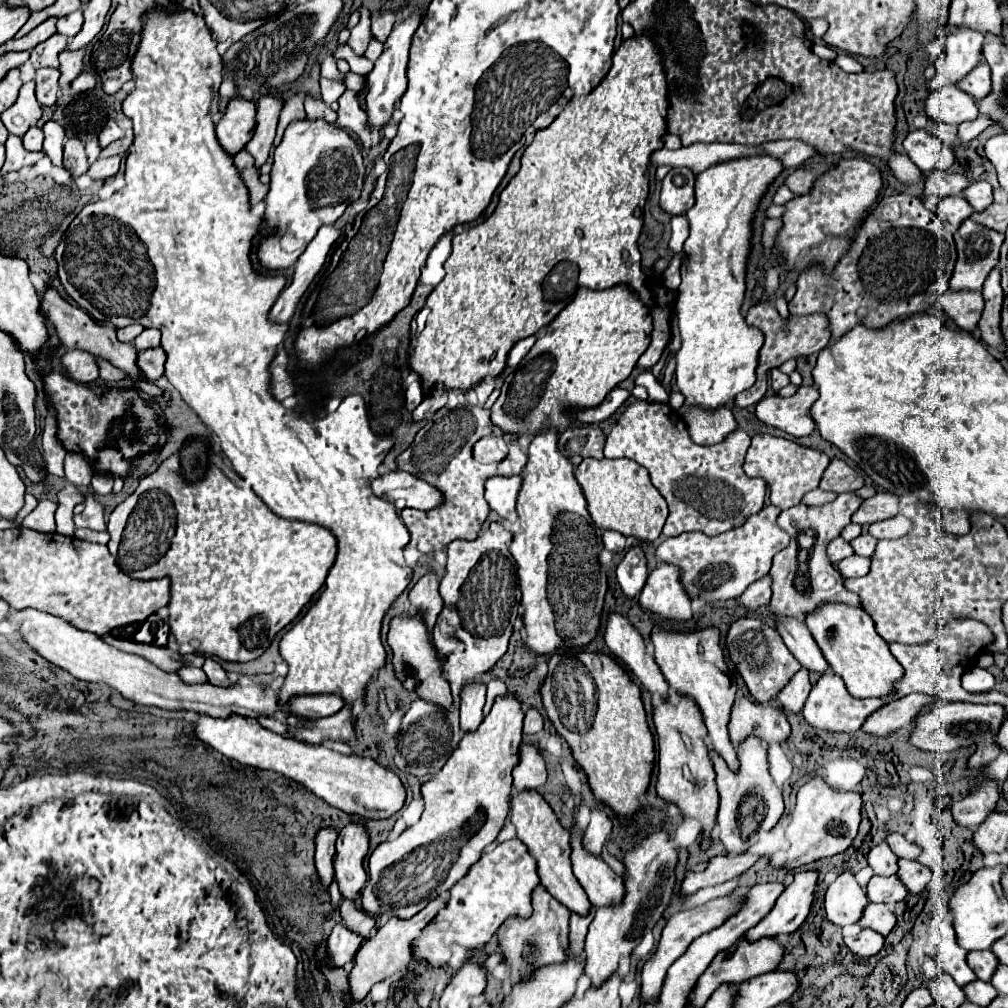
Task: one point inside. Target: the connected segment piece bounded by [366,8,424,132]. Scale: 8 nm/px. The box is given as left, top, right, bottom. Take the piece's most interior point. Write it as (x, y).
(386, 83)

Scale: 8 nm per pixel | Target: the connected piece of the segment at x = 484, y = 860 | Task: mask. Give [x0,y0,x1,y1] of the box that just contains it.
[414,838,538,966]

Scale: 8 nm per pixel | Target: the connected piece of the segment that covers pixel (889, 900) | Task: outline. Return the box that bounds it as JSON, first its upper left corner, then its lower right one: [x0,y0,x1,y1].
[868,876,908,904]

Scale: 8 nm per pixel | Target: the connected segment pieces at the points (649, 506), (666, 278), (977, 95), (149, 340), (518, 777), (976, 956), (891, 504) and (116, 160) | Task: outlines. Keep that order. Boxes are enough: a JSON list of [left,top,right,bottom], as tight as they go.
[[574,458,668,542],[662,254,680,290],[958,64,992,102],[134,330,160,350],[512,744,546,790],[968,950,998,982],[852,492,900,524],[88,156,120,180]]

